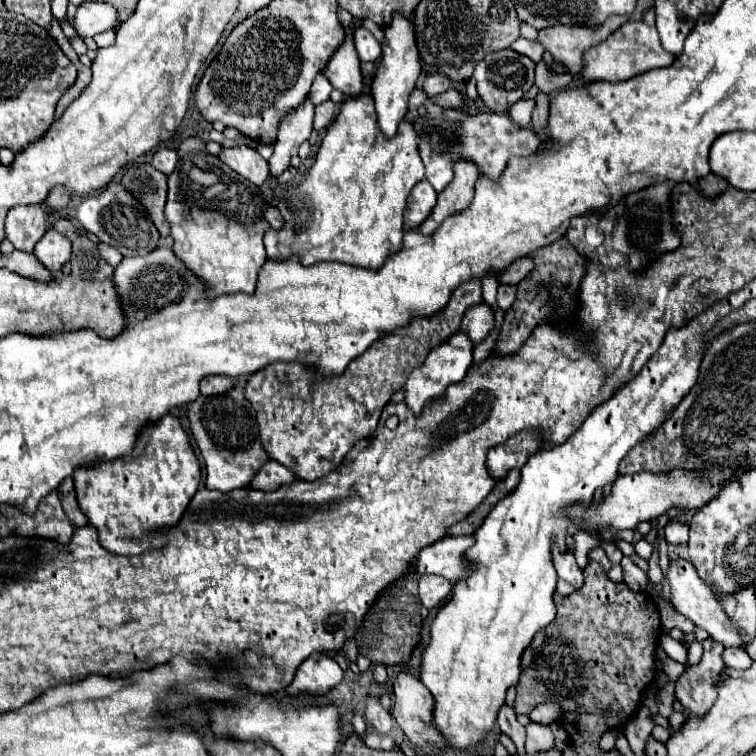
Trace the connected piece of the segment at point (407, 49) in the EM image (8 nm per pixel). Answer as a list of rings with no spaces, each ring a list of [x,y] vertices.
[[[396,14],[394,22],[386,26],[384,32],[386,38],[382,44],[382,60],[372,80],[372,98],[376,104],[376,114],[378,114],[378,124],[382,134],[386,138],[394,138],[402,118],[408,112],[410,92],[414,90],[416,80],[420,76],[420,58],[418,58],[418,48],[414,46],[414,30],[410,26],[410,20],[400,18],[400,14]]]

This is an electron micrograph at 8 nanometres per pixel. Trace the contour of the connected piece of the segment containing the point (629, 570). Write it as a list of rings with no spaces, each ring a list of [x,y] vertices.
[[[627,556],[622,558],[620,564],[623,568],[624,582],[628,587],[636,592],[645,592],[648,586],[646,573]]]

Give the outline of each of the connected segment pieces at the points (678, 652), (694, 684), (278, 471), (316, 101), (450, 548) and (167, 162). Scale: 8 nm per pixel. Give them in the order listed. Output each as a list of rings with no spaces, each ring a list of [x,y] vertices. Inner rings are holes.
[[[662,634],[660,636],[660,646],[662,650],[672,658],[672,660],[678,660],[678,662],[686,662],[686,646],[678,640],[674,640],[670,634]]]
[[[712,638],[702,642],[704,656],[696,666],[690,666],[684,670],[684,674],[676,680],[676,698],[682,702],[682,706],[690,712],[690,718],[694,714],[706,714],[714,702],[714,682],[718,682],[718,672],[722,672],[726,666],[722,662],[722,644],[714,642]]]
[[[270,460],[266,462],[266,466],[262,466],[262,470],[258,472],[258,478],[254,478],[254,488],[274,490],[274,488],[280,488],[282,484],[292,484],[294,480],[296,480],[296,474],[290,468],[286,468],[276,460]]]
[[[320,73],[320,76],[314,80],[314,86],[308,94],[308,100],[314,104],[314,106],[320,106],[324,104],[326,100],[330,100],[330,92],[332,92],[332,84],[324,78],[324,74]]]
[[[454,536],[454,538],[442,538],[430,546],[426,546],[418,554],[418,574],[438,574],[454,582],[458,574],[462,574],[462,554],[470,548],[470,538],[474,536]]]
[[[168,148],[158,150],[152,158],[152,164],[158,166],[158,170],[162,170],[164,174],[172,174],[176,168],[176,162],[178,162],[178,154],[174,150],[168,150]]]

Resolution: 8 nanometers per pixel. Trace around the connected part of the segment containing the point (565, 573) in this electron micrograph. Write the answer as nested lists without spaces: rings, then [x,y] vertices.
[[[566,552],[566,554],[558,554],[558,558],[554,558],[554,566],[558,570],[558,576],[562,580],[566,580],[568,584],[572,584],[576,590],[582,588],[582,570],[578,568],[576,560],[574,560],[574,554],[572,552]]]

